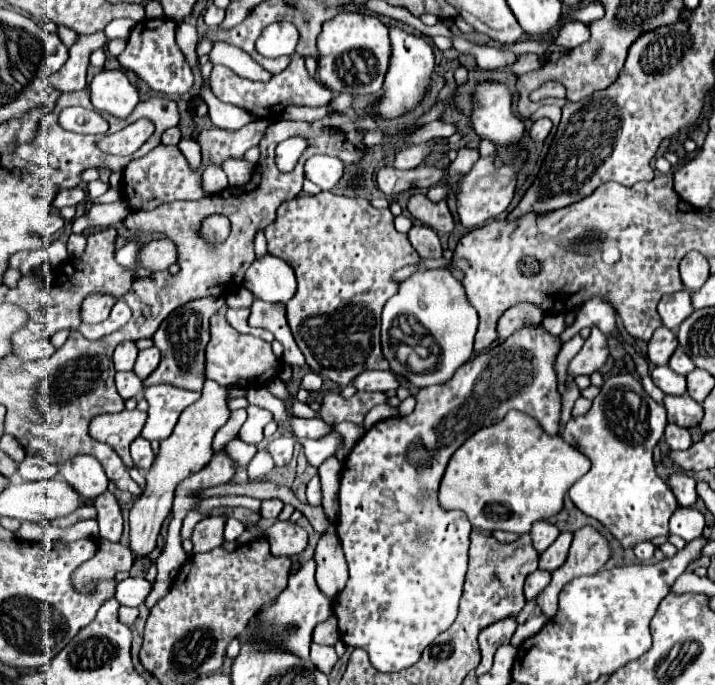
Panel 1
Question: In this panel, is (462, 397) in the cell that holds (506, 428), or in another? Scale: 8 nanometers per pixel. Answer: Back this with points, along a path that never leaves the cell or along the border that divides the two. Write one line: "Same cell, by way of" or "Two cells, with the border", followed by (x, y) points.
Two cells, with the border (470, 437), (479, 429), (493, 425), (493, 423), (498, 423), (512, 410), (526, 413), (532, 417)

